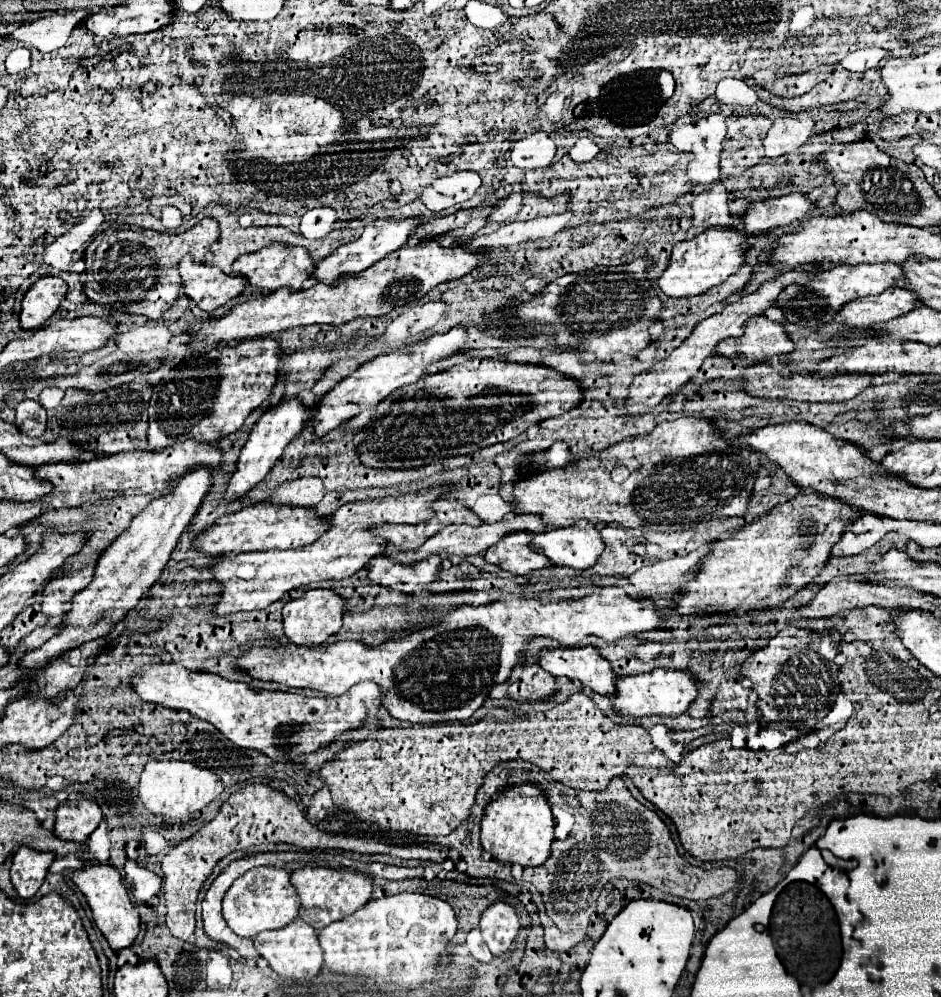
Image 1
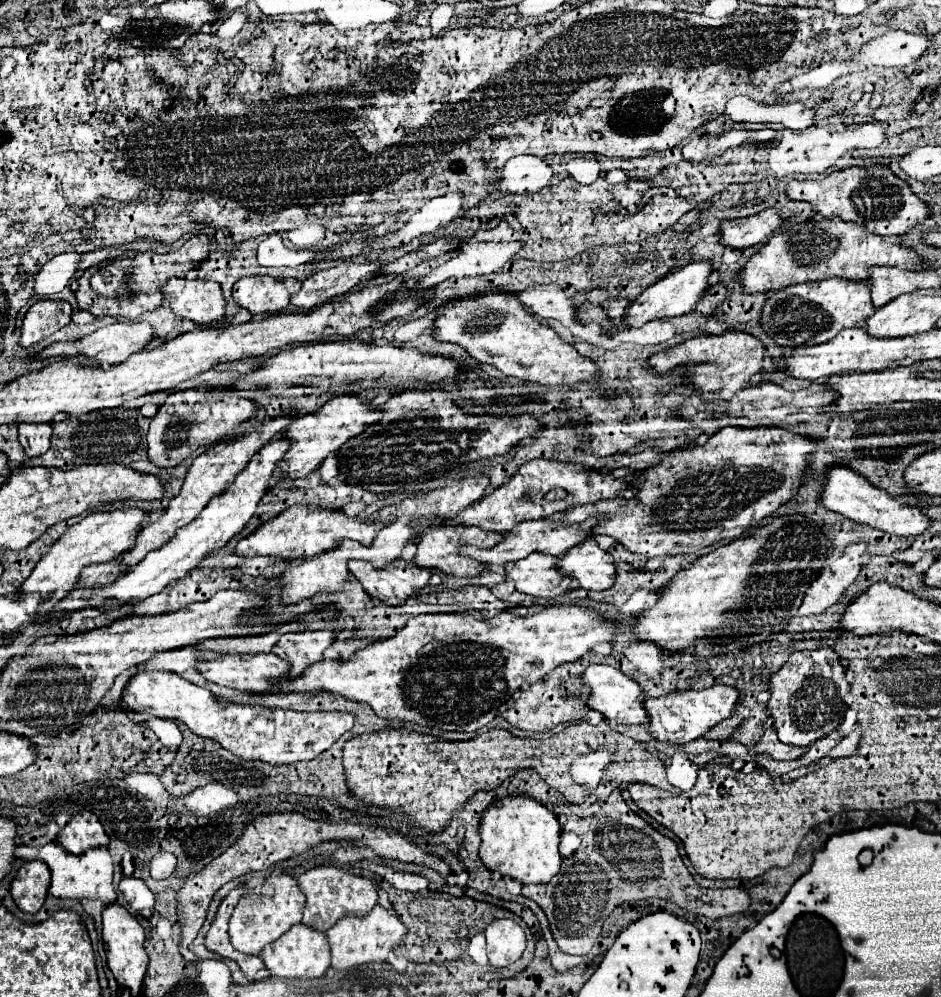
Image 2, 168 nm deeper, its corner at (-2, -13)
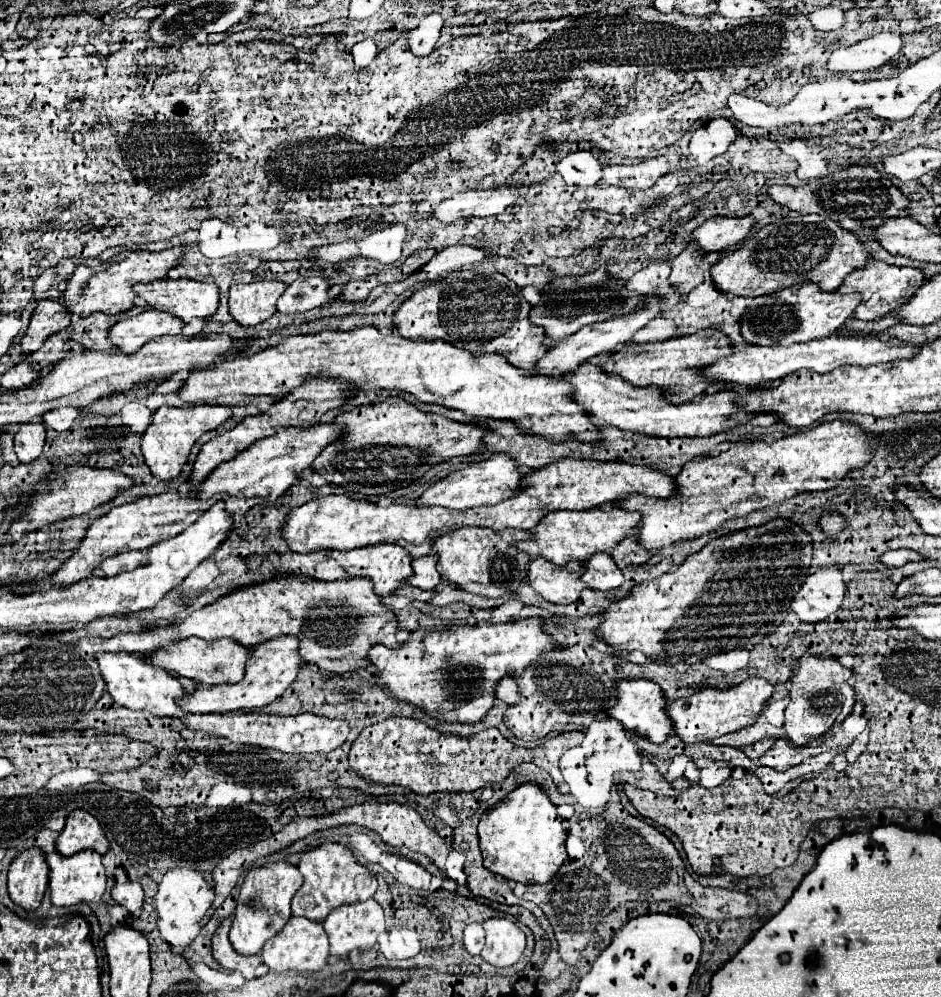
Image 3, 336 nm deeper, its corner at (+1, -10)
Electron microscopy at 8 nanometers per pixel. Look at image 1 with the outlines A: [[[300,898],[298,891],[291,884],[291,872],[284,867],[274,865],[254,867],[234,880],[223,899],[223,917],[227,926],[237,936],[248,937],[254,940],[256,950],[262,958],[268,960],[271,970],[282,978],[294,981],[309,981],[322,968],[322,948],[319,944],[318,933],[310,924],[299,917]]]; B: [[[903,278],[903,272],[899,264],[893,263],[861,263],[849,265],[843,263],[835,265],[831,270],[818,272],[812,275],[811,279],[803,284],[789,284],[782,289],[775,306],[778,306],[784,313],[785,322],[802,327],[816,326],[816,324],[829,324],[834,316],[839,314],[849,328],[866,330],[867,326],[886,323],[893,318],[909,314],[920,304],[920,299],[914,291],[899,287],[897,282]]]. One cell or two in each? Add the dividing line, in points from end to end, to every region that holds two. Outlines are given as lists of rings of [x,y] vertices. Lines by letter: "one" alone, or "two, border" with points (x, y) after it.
A: two, border (298, 917), (277, 929), (260, 931), (253, 939)
B: two, border (896, 285), (886, 287), (876, 295), (858, 297), (845, 304), (839, 313)

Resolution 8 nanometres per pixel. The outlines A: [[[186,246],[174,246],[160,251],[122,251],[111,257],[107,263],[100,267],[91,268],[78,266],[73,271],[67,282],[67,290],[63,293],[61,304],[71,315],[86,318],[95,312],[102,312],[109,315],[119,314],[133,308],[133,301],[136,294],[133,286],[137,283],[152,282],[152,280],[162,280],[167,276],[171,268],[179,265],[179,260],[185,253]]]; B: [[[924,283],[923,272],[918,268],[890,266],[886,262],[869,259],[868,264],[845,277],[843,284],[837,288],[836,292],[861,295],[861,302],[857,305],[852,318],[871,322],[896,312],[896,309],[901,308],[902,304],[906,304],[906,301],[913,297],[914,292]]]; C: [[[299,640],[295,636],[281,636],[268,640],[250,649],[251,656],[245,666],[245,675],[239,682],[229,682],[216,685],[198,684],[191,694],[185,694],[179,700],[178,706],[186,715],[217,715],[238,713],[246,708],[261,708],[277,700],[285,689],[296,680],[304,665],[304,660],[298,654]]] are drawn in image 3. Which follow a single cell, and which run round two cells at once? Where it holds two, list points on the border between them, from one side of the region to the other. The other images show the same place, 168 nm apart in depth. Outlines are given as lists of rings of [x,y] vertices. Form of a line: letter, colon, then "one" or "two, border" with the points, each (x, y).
A: one
B: one
C: one

